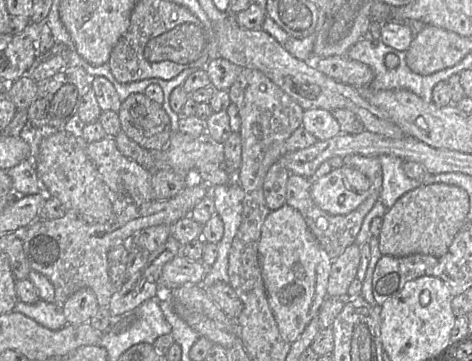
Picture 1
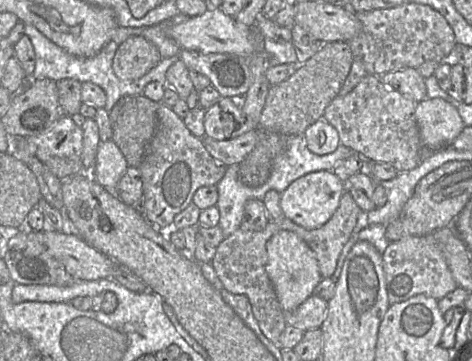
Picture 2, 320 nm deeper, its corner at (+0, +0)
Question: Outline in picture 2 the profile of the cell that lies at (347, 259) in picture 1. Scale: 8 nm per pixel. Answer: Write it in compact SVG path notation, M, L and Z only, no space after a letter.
M312 295L294 311L284 312L284 318L287 326L292 326L305 332L319 329L326 318L327 310L328 301Z

